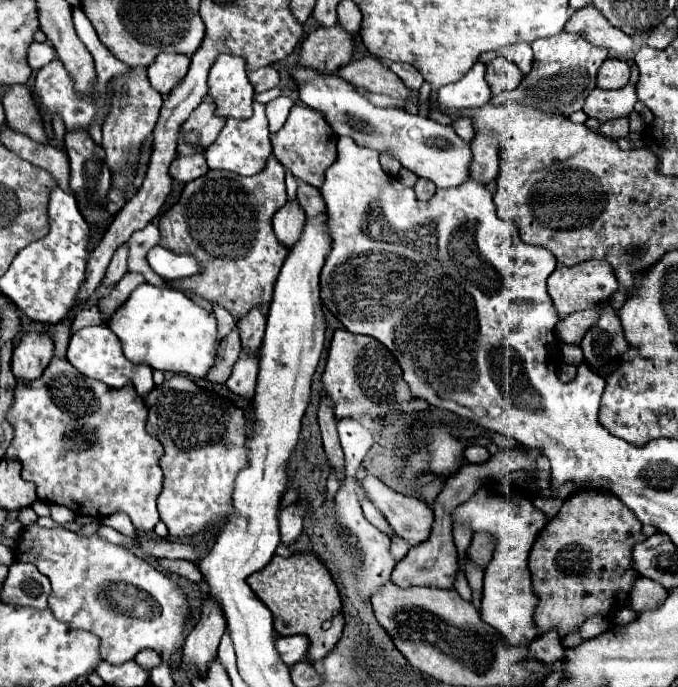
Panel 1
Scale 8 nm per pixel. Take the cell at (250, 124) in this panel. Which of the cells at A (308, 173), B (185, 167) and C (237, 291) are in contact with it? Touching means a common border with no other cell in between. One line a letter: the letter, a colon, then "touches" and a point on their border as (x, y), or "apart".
A: touches (271, 143)
B: touches (206, 161)
C: touches (241, 174)

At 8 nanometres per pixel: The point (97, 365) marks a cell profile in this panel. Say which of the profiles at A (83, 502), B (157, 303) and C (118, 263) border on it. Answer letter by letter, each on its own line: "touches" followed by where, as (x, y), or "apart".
A: touches (102, 381)
B: touches (124, 353)
C: apart

